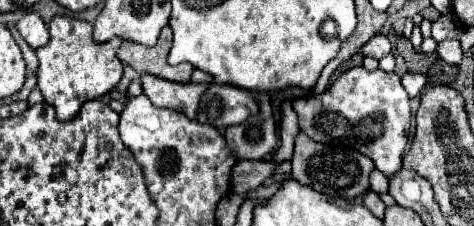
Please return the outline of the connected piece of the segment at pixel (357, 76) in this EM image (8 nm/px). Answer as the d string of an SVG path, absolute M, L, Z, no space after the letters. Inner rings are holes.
M364 66L350 68L320 98L296 100L294 112L300 118L300 130L312 140L356 148L374 160L376 168L388 178L402 170L402 152L410 128L410 98L396 72L384 72L380 68L368 72Z

